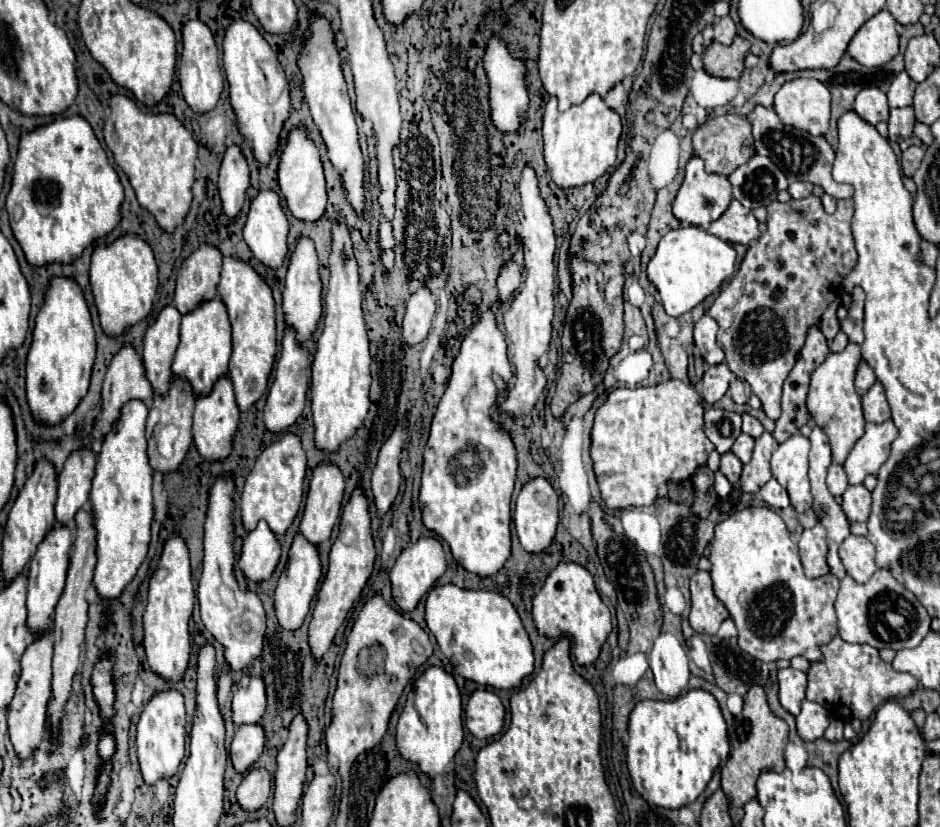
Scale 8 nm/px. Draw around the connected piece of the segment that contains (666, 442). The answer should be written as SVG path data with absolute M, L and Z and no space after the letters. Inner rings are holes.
M680 379L650 387L612 389L594 417L590 457L608 509L652 505L660 485L686 481L698 467L706 465L712 451L714 445L704 435L702 397Z

